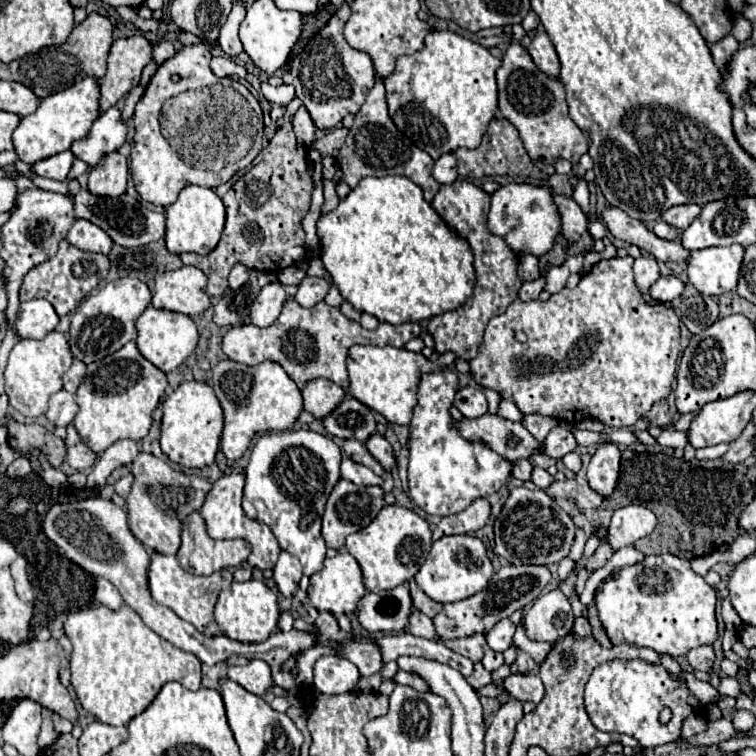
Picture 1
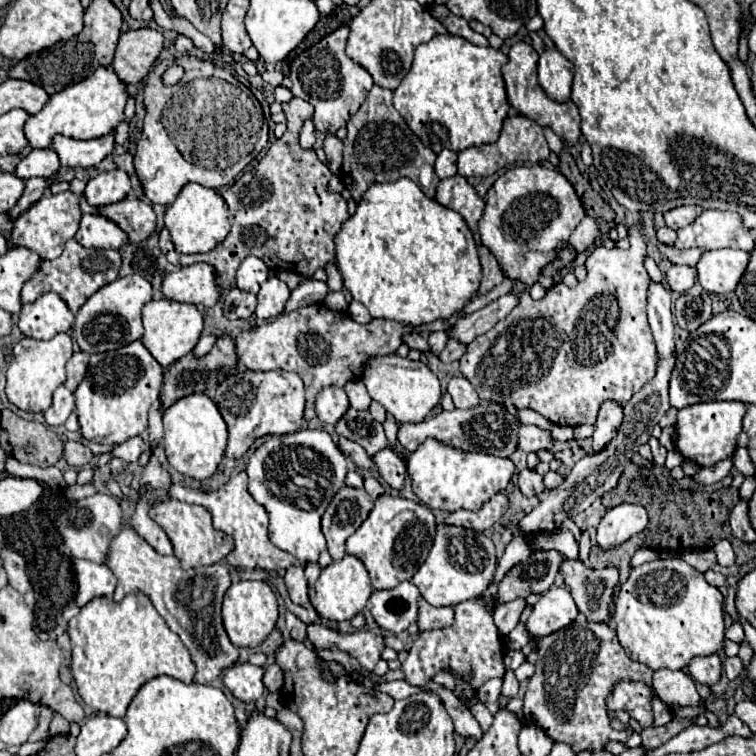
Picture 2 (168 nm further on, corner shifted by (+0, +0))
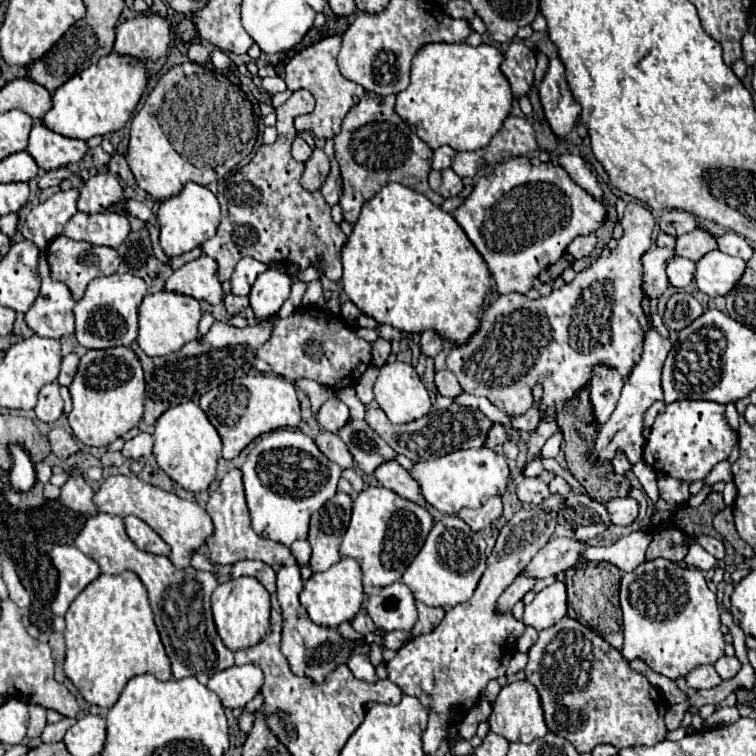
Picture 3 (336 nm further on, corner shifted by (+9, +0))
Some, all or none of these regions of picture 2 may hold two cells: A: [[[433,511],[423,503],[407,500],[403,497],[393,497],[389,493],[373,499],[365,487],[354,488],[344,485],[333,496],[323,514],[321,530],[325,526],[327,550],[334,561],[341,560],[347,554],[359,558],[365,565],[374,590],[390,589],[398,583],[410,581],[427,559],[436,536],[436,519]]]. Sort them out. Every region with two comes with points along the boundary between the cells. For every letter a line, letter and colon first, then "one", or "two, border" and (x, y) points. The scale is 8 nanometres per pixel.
A: two, border (375, 499), (368, 516), (346, 538), (345, 550), (348, 553)

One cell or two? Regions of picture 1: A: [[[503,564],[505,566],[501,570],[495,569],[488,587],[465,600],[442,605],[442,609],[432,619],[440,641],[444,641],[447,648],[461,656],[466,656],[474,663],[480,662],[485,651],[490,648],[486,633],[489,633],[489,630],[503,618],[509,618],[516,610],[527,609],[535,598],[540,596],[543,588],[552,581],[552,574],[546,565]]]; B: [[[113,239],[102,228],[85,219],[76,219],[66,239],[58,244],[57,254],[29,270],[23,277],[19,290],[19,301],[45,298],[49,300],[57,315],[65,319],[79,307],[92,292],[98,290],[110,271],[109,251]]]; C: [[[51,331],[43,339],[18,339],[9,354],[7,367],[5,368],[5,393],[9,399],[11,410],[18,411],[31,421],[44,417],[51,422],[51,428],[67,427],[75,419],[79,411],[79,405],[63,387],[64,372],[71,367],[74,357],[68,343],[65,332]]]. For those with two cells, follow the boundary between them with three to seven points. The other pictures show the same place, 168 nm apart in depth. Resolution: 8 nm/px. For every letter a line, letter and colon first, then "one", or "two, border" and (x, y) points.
A: two, border (485, 633), (475, 632), (464, 637), (452, 637), (444, 641)
B: two, border (65, 239), (81, 249), (107, 255)
C: two, border (61, 389), (48, 399), (44, 416)

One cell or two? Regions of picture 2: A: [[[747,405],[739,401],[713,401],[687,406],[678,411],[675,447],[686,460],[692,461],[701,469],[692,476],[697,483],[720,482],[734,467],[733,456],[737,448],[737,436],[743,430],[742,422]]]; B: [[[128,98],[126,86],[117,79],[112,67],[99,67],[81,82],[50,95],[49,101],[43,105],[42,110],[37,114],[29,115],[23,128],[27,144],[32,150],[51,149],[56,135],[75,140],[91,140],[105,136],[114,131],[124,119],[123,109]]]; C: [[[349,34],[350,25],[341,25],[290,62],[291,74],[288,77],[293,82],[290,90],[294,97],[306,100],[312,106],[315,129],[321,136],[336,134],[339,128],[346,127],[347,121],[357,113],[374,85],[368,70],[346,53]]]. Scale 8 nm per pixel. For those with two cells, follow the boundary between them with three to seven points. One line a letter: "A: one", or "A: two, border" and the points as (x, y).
A: two, border (732, 457), (727, 455), (711, 465), (701, 467)
B: one
C: one

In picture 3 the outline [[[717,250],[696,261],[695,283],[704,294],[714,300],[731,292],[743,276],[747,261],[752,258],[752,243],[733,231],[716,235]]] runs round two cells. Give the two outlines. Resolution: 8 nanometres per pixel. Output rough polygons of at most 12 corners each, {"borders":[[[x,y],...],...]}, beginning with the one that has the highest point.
{"borders":[[[736,232],[716,235],[717,250],[750,260],[752,243]],[[712,250],[695,283],[714,300],[731,292],[747,261]]]}

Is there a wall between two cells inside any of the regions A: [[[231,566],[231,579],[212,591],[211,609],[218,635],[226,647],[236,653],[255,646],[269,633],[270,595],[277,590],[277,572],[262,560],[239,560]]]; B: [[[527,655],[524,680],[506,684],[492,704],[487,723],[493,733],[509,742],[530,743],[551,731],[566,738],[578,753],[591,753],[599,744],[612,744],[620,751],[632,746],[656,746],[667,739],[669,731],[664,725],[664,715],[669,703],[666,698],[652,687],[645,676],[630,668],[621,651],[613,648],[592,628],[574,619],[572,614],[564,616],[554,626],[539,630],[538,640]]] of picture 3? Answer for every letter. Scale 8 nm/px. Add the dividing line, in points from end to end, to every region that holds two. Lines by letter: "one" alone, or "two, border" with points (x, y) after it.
A: two, border (231, 577), (252, 575), (270, 594)
B: two, border (525, 678), (538, 691), (543, 709), (543, 718), (548, 731)

